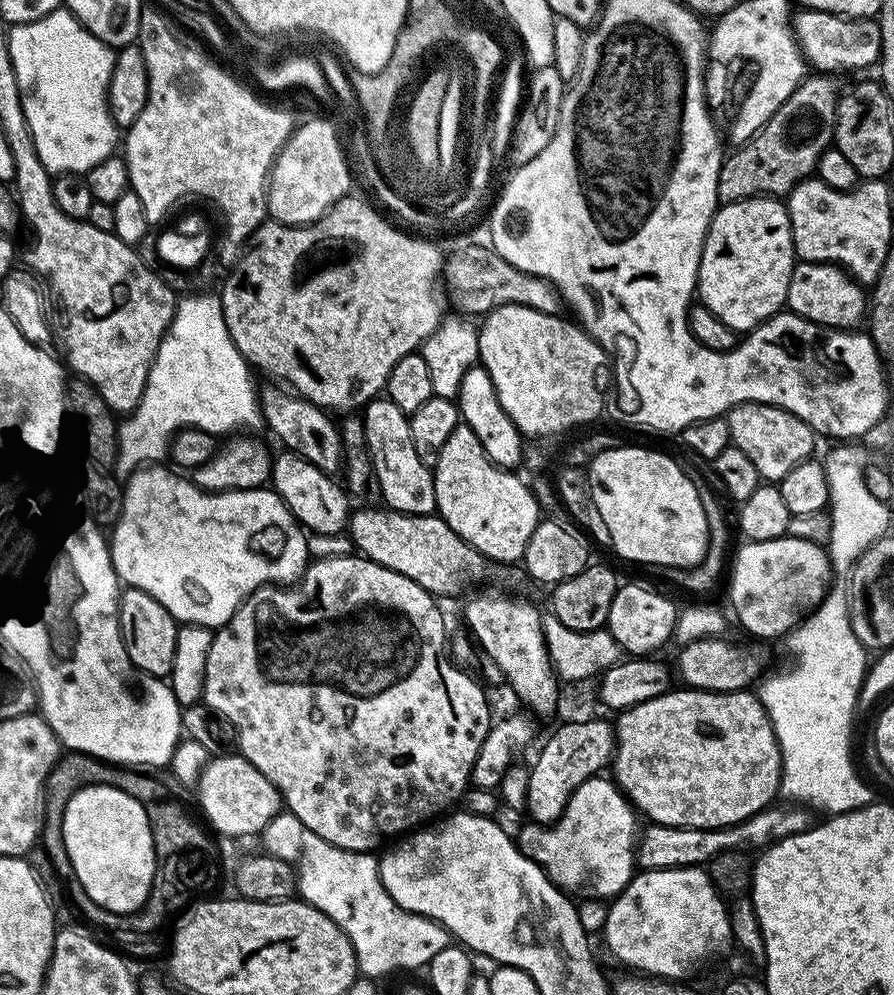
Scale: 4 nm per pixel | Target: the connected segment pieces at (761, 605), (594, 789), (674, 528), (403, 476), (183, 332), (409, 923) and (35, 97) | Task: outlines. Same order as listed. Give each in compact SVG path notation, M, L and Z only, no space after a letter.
M785 534L773 540L753 540L744 542L740 549L735 549L734 559L730 564L730 580L728 596L732 599L732 608L740 619L740 624L757 641L783 638L816 607L823 602L832 583L832 564L828 560L827 551L820 548L812 540L803 540L800 536Z
M597 774L574 790L566 810L552 825L552 833L538 842L536 863L565 893L607 901L619 896L632 881L634 853L638 848L638 813L615 783L602 777Z
M623 446L606 449L591 457L586 467L586 475L588 477L588 492L592 495L596 513L602 518L604 532L606 536L612 539L612 548L622 559L633 560L636 564L657 564L657 569L660 570L666 568L692 568L695 564L702 562L702 558L708 549L708 523L702 506L702 498L698 498L696 480L693 477L688 477L666 453L655 452L652 448L623 448Z
M386 398L369 400L362 409L364 437L368 443L368 457L372 459L372 472L376 475L375 487L393 512L411 516L430 516L436 512L433 469L418 458L414 438L410 438L409 413L398 410Z
M188 294L184 300L181 299L176 305L176 313L170 322L168 332L162 338L162 342L156 351L156 357L152 363L152 369L148 375L148 384L144 387L144 397L138 402L138 406L132 413L125 415L118 424L118 454L114 465L114 472L117 477L127 478L132 473L137 472L141 466L151 465L153 462L160 462L163 456L169 455L172 447L173 439L177 432L183 428L197 428L198 430L206 430L213 434L221 434L220 432L228 432L224 434L232 434L237 430L256 430L252 428L261 427L262 417L260 415L260 397L258 395L258 387L252 381L253 373L250 371L250 365L245 360L244 355L238 350L238 346L234 346L234 342L230 338L230 330L226 330L226 318L222 314L222 302L219 295L216 294Z
M287 810L267 824L262 839L269 855L293 864L299 897L326 914L350 938L361 975L377 978L400 968L423 969L438 951L451 947L451 933L443 925L403 910L390 898L382 886L379 859L373 853L342 850L319 838Z
M57 10L46 14L46 18L38 18L38 22L11 25L8 28L8 45L10 46L10 58L14 62L14 74L18 74L18 90L22 94L22 110L26 110L26 122L30 122L30 134L34 138L34 146L42 166L46 166L46 170L53 174L65 172L87 174L94 166L98 166L98 162L113 155L118 148L118 136L116 140L118 129L108 109L108 87L116 61L113 49L109 48L107 44L103 44L98 38L94 38L94 34L90 34L90 30L86 30L80 25L80 19L67 10Z

